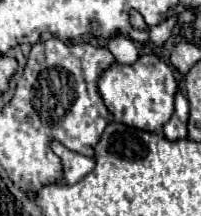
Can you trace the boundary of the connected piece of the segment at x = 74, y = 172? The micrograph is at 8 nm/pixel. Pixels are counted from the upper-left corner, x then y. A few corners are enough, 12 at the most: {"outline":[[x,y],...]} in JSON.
{"outline":[[57,140],[53,152],[63,162],[63,182],[75,184],[85,178],[95,160],[67,150]]}

